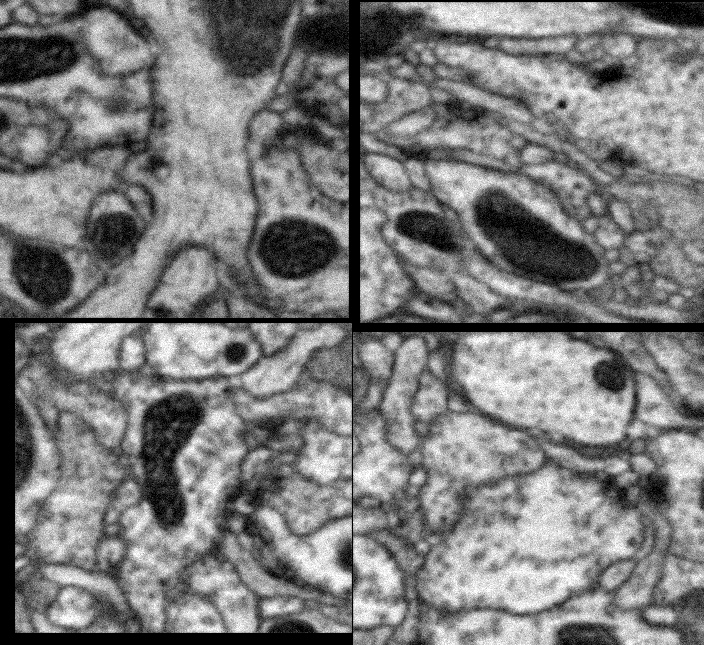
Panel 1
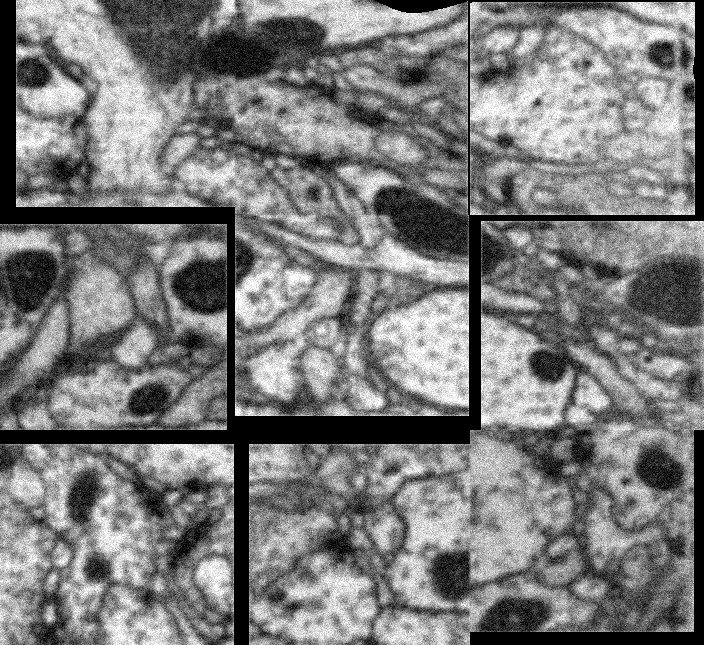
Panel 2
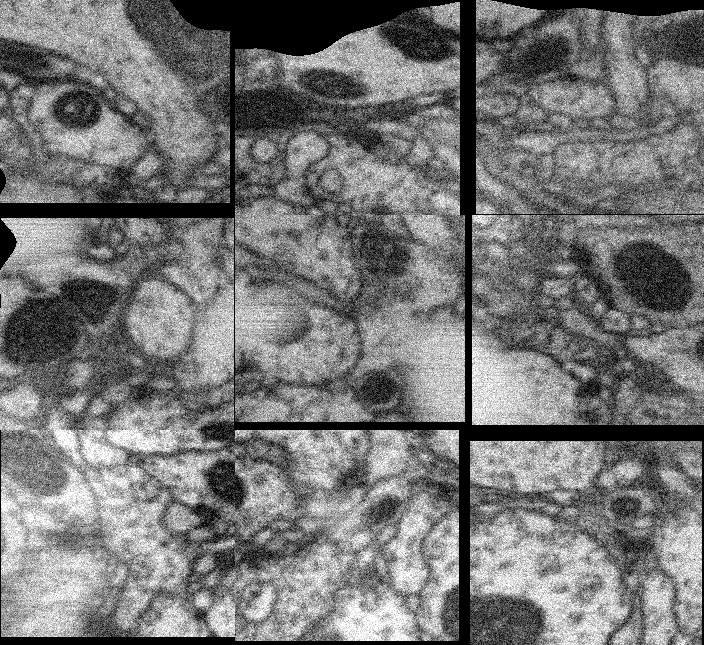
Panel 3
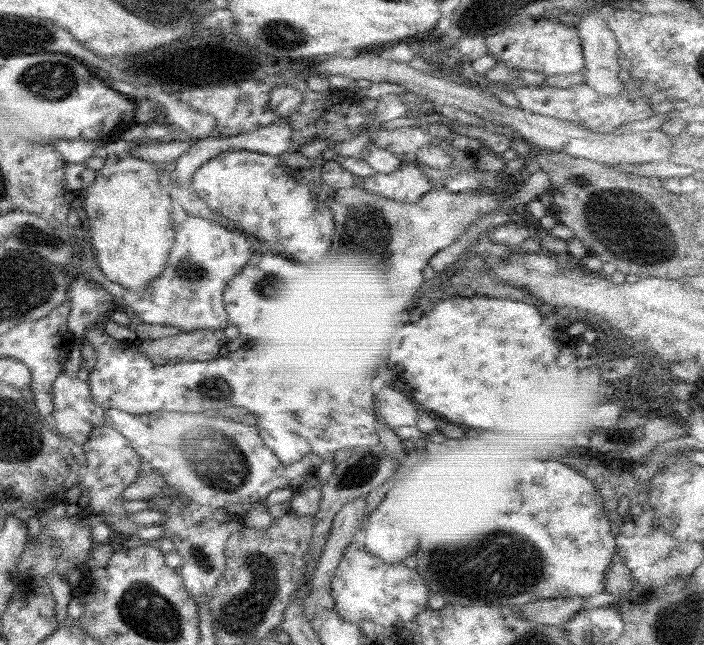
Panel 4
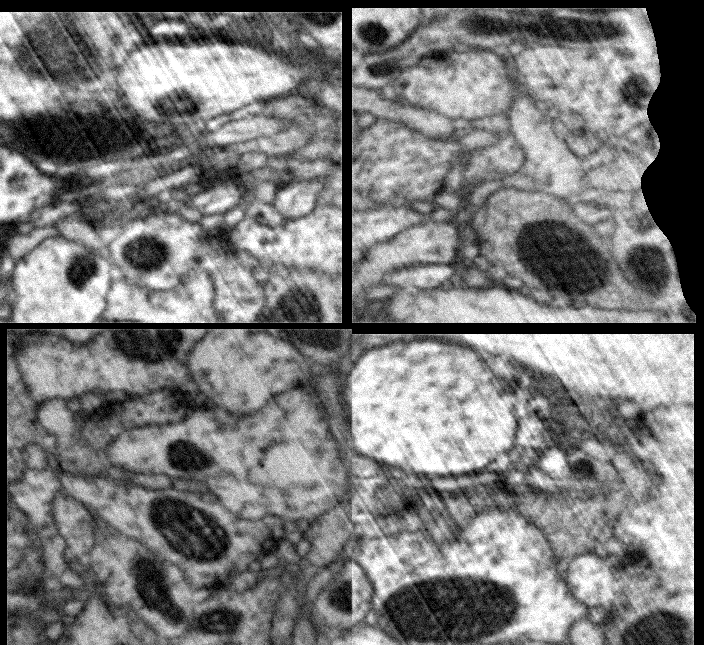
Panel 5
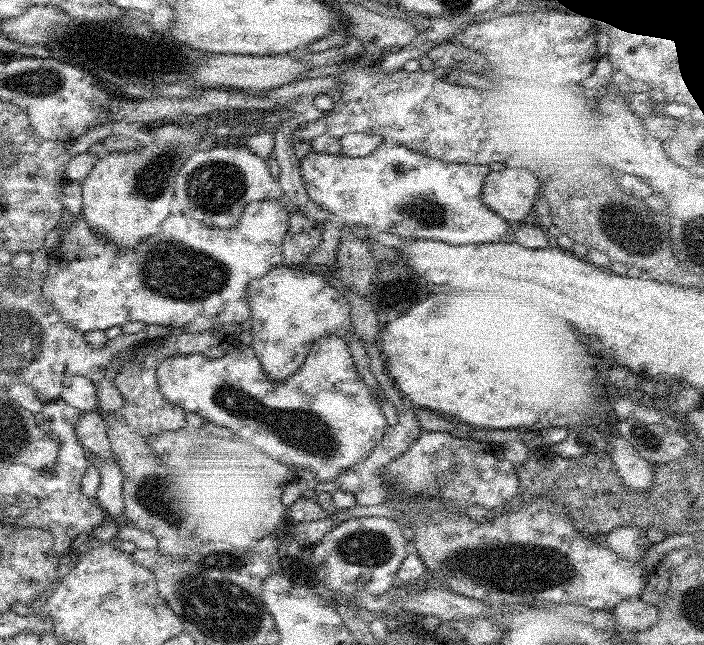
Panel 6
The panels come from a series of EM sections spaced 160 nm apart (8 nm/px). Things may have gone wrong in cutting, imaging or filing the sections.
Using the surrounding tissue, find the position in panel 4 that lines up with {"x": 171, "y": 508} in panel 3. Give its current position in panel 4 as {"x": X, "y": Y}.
{"x": 153, "y": 470}

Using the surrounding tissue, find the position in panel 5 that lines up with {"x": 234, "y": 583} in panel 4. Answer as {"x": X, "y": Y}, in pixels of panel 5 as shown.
{"x": 213, "y": 644}

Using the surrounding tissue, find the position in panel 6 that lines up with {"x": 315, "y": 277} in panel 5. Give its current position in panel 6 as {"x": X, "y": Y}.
{"x": 383, "y": 221}

